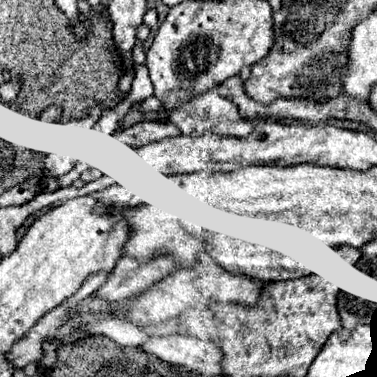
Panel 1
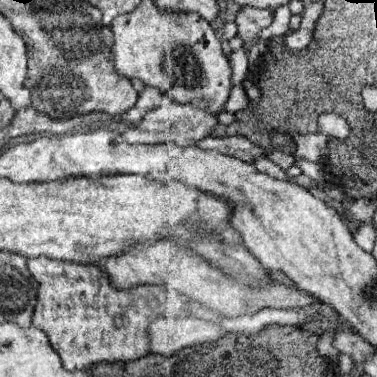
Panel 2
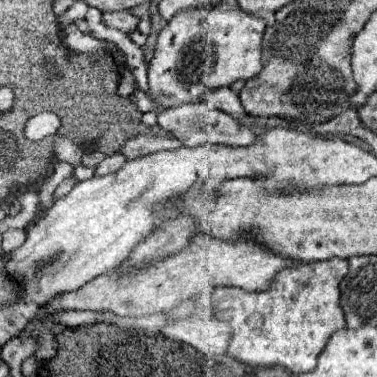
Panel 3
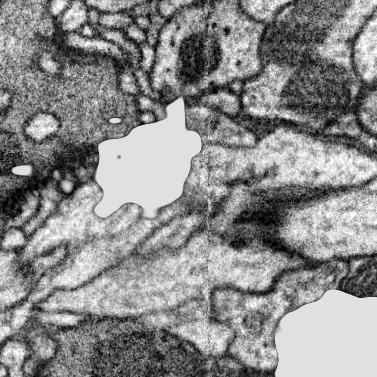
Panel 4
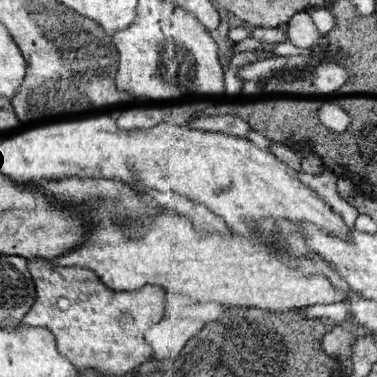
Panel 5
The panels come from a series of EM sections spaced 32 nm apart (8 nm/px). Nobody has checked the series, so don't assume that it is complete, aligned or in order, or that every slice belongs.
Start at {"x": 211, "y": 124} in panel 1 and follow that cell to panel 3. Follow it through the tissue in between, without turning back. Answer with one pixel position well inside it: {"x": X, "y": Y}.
{"x": 194, "y": 124}

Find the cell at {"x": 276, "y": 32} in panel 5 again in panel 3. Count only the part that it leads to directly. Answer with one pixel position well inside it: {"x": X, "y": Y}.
{"x": 124, "y": 21}

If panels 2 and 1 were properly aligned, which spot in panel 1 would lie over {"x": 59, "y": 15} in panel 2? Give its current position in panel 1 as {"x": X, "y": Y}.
{"x": 322, "y": 0}

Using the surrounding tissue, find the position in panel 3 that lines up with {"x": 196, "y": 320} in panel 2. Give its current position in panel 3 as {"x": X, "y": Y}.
{"x": 180, "y": 320}

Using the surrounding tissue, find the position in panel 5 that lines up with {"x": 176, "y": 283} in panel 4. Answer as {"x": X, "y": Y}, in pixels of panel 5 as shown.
{"x": 201, "y": 275}

